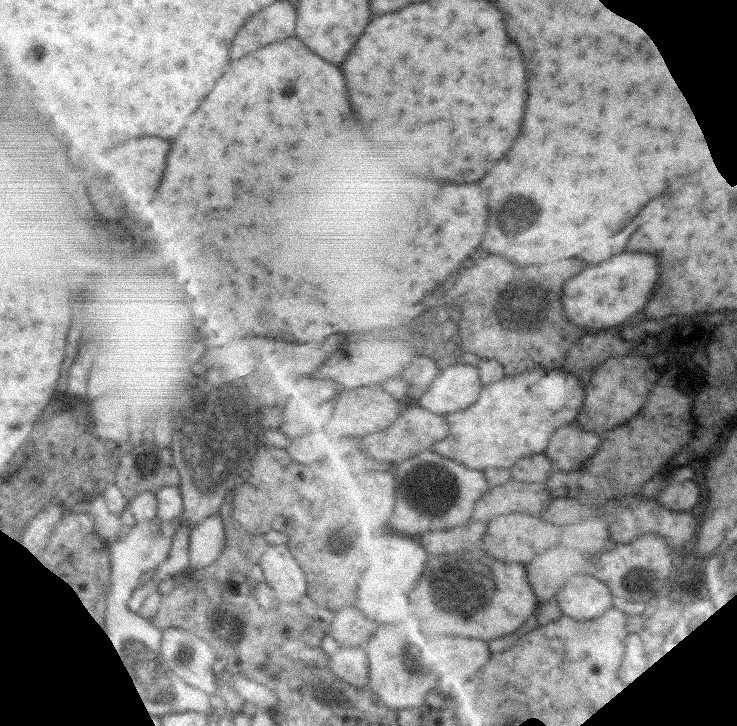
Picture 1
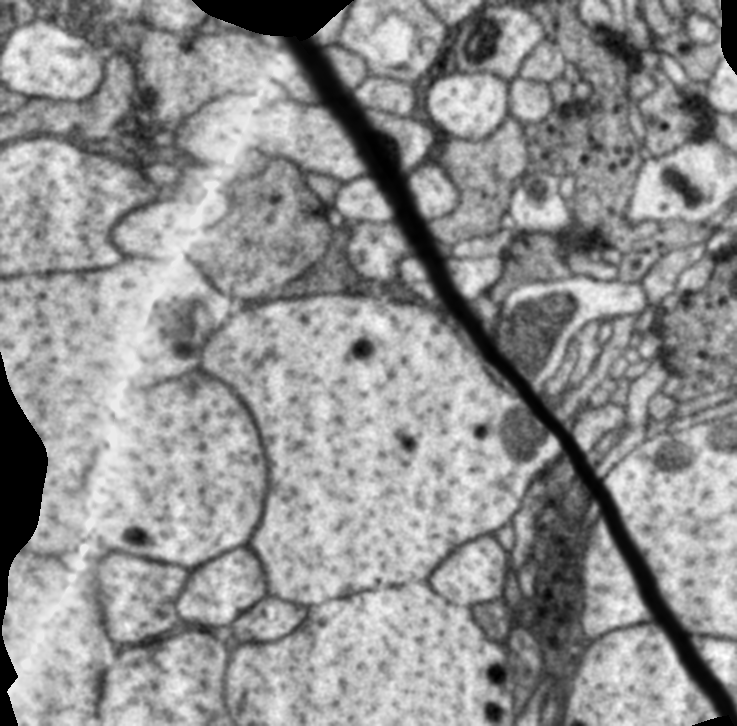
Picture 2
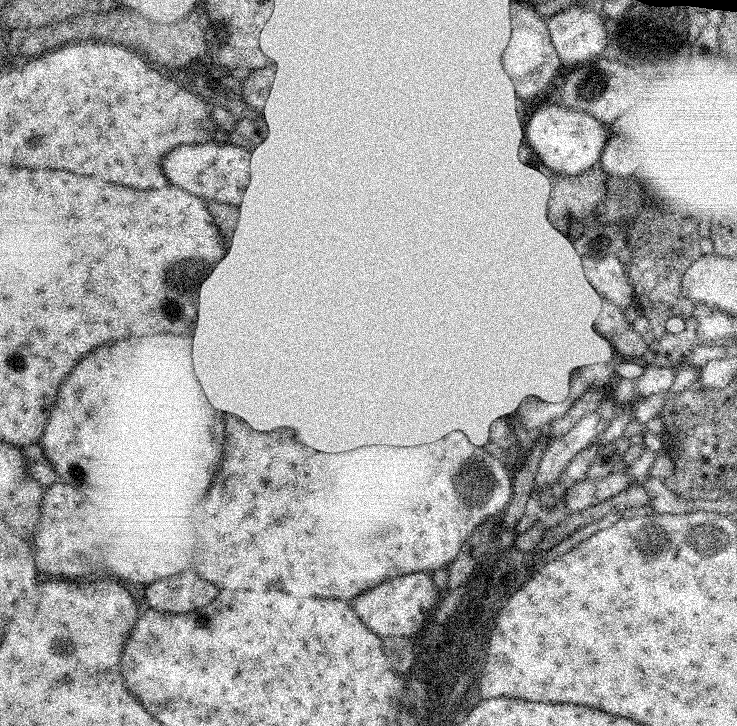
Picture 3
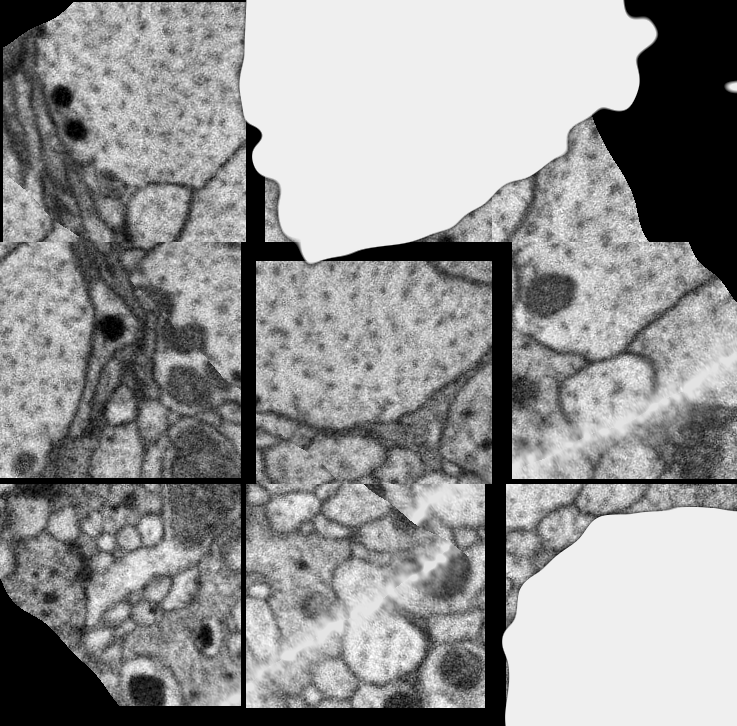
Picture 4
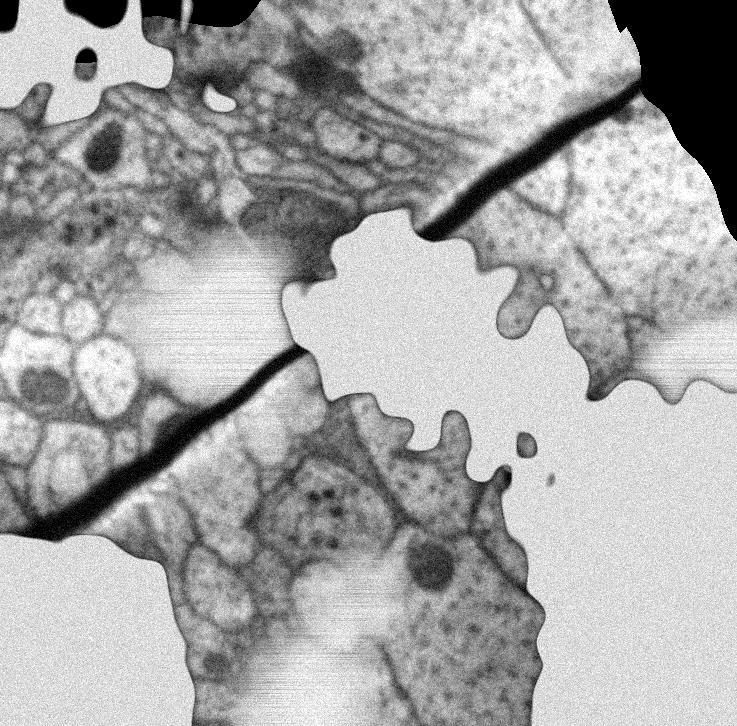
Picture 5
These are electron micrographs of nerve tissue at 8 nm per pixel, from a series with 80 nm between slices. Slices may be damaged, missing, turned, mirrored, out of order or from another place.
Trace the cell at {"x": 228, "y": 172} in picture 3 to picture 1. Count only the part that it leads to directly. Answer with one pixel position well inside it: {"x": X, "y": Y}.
{"x": 607, "y": 296}

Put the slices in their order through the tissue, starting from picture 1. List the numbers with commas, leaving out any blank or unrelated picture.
1, 4, 5, 2, 3

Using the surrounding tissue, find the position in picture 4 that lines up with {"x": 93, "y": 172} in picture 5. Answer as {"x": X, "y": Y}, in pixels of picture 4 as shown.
{"x": 171, "y": 699}

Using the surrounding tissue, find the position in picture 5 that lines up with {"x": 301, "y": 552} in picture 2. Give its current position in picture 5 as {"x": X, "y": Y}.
{"x": 578, "y": 342}

